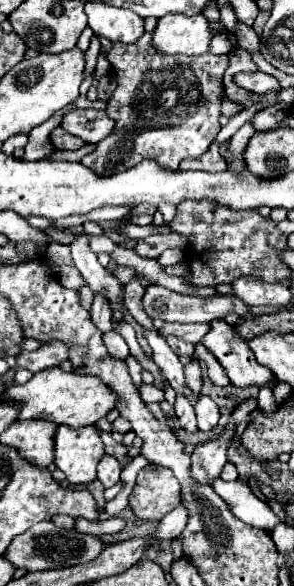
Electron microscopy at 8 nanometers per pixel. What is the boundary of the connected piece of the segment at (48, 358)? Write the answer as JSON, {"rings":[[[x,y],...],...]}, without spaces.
{"rings":[[[58,340],[42,344],[42,348],[38,352],[30,352],[30,356],[24,354],[26,368],[32,372],[40,372],[40,370],[52,368],[52,366],[60,366],[66,360],[68,360],[68,346],[64,342],[58,342]]]}

